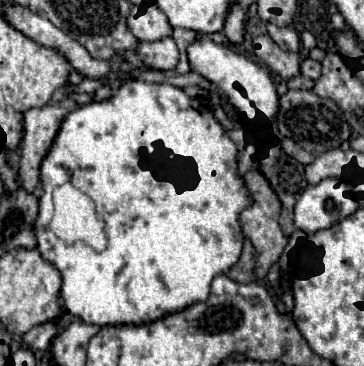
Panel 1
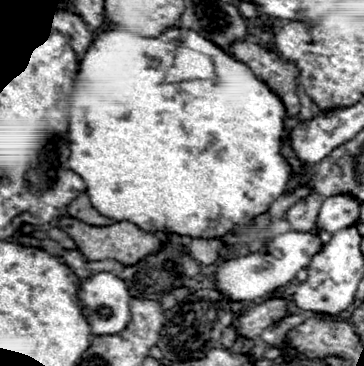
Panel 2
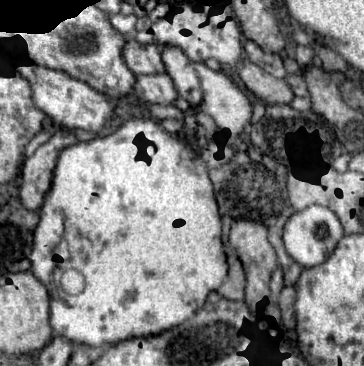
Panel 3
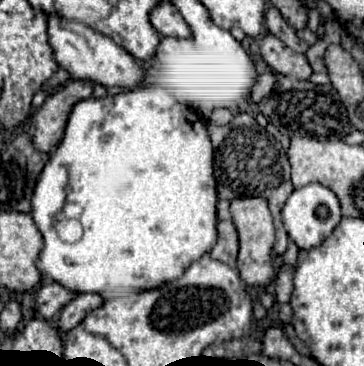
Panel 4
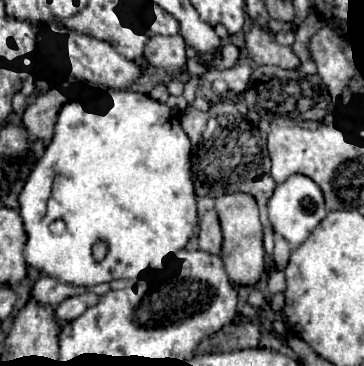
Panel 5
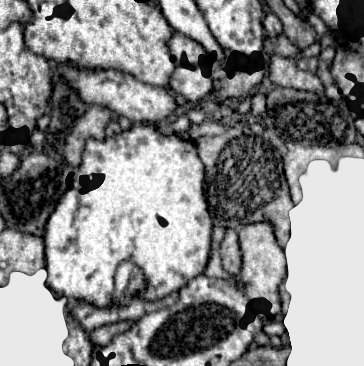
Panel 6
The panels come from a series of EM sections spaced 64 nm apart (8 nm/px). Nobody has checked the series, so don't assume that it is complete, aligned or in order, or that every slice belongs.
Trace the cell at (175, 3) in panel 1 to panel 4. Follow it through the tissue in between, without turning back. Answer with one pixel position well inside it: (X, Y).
(232, 0)

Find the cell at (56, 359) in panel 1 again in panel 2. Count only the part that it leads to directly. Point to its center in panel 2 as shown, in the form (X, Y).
(67, 22)

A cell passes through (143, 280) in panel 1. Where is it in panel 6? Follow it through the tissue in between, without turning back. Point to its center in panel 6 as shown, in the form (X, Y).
(139, 197)

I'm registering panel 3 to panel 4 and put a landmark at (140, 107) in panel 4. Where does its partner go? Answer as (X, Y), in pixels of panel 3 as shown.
(130, 152)

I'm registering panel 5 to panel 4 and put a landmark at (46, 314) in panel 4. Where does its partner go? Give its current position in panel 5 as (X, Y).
(35, 310)

